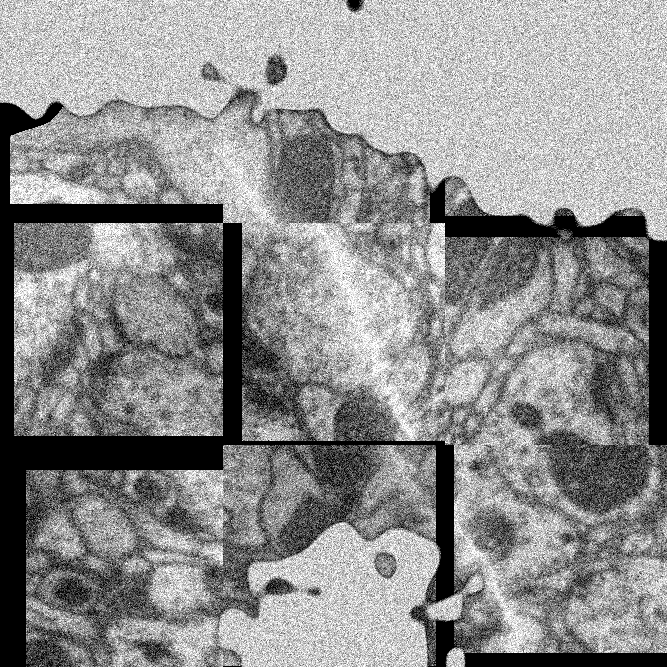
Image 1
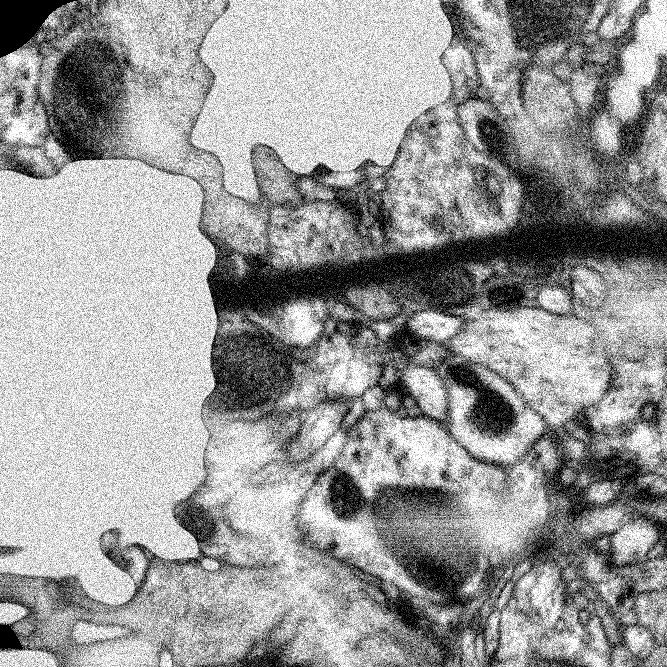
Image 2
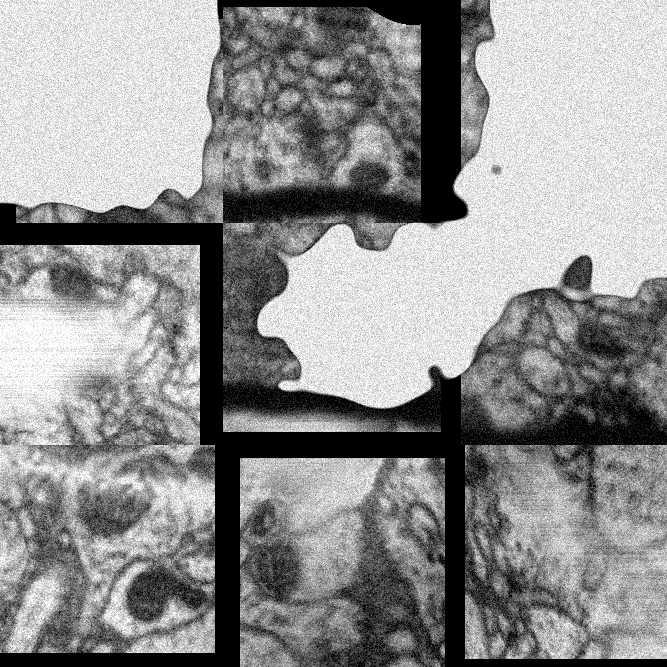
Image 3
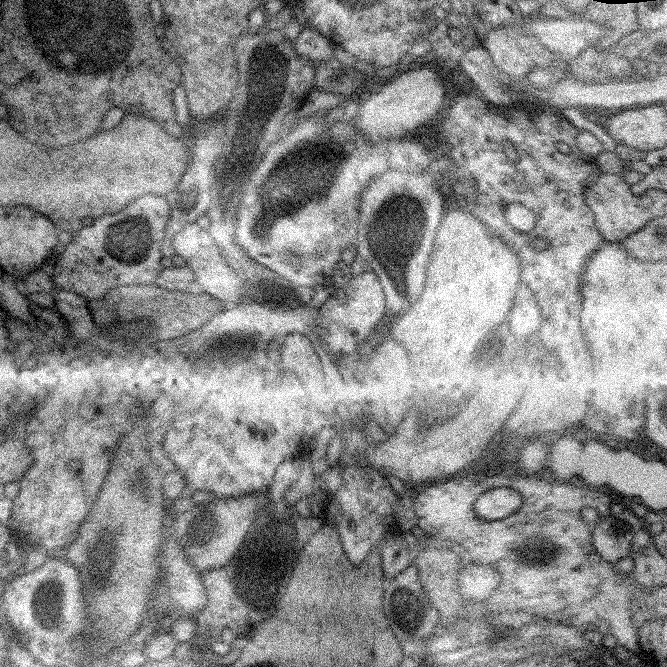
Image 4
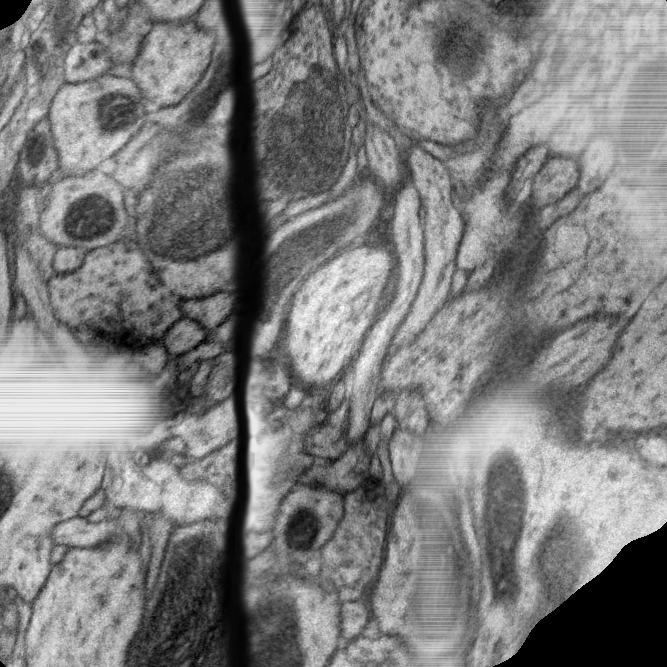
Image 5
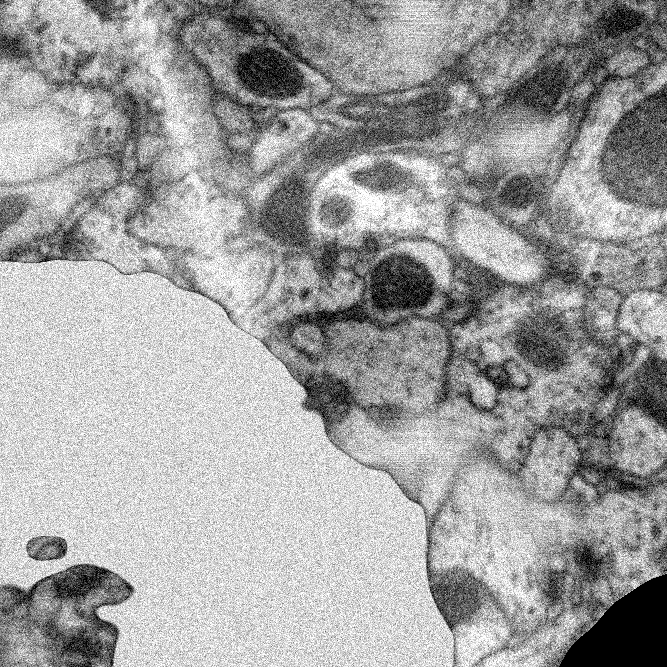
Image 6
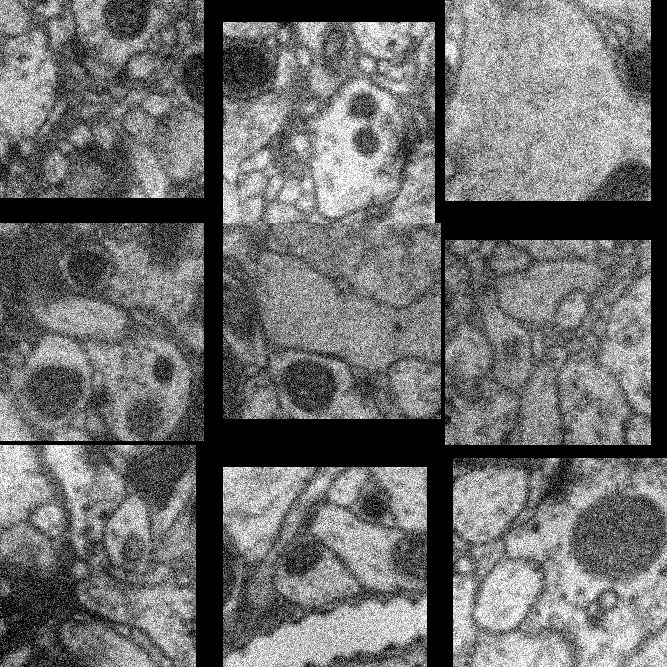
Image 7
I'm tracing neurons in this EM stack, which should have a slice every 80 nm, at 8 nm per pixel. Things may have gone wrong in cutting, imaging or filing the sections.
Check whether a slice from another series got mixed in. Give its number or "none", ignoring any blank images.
5

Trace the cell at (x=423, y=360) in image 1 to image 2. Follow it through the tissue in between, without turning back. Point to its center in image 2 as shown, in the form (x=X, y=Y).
(x=366, y=295)

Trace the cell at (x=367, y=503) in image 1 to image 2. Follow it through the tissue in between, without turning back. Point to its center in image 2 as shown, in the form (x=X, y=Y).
(x=430, y=325)

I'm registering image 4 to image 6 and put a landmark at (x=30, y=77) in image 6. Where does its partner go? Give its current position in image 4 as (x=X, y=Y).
(x=10, y=450)

